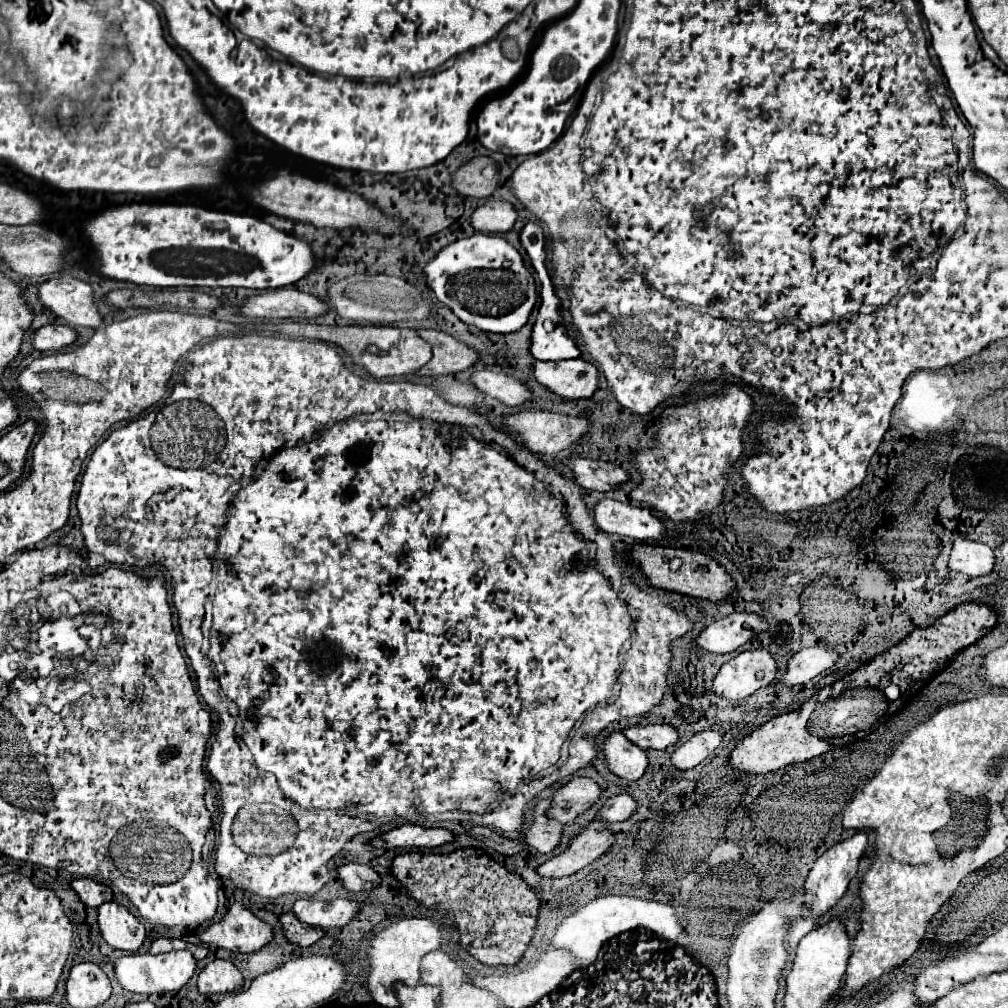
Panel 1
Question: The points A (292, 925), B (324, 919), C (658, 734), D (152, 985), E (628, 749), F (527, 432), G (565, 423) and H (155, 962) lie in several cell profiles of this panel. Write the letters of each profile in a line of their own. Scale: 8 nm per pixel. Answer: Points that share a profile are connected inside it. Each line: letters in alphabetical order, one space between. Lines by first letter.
A
B
C
D H
E
F G

